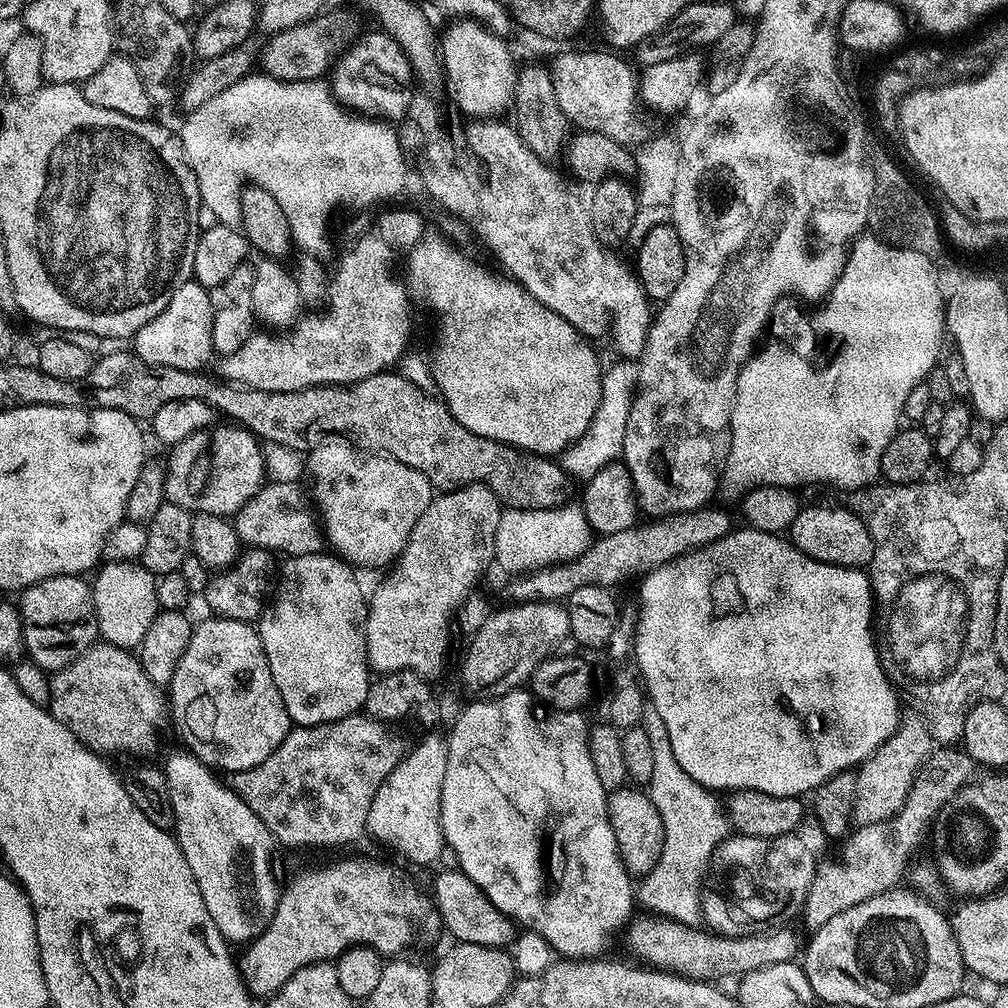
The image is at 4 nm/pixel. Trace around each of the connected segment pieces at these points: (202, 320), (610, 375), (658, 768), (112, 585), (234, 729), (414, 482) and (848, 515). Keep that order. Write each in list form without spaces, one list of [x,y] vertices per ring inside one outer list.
[[[195,279],[185,282],[174,290],[174,298],[166,302],[166,310],[158,314],[134,337],[134,351],[146,362],[154,366],[175,366],[177,370],[201,371],[208,359],[213,359],[212,351],[212,293],[206,287],[196,284]]]
[[[628,362],[614,364],[603,373],[600,385],[598,410],[586,430],[586,434],[569,444],[562,453],[562,468],[573,481],[587,482],[602,470],[602,466],[619,461],[624,451],[624,422],[626,419],[626,402],[634,395],[634,368]]]
[[[645,707],[642,727],[650,738],[654,753],[654,774],[650,788],[654,793],[654,806],[662,817],[664,841],[660,860],[654,870],[650,870],[639,881],[638,900],[648,907],[645,909],[649,913],[692,926],[701,919],[700,889],[708,860],[717,845],[729,835],[730,821],[718,801],[695,800],[692,797],[701,795],[702,789],[694,782],[694,778],[690,778],[690,774],[686,774],[686,770],[682,770],[682,766],[678,766],[678,758],[674,758],[674,749],[670,747],[670,734],[666,734],[666,722],[662,722],[658,710]]]
[[[118,561],[105,563],[100,573],[95,573],[96,581],[91,581],[92,601],[98,618],[99,639],[129,650],[139,649],[142,638],[146,638],[146,629],[154,622],[156,613],[161,611],[156,597],[157,577],[143,567],[140,562]]]
[[[208,619],[212,620],[204,620],[193,627],[190,646],[186,646],[186,654],[182,654],[178,670],[174,670],[170,685],[170,716],[172,720],[176,719],[176,728],[188,747],[185,749],[203,764],[225,774],[250,770],[266,762],[269,754],[278,750],[290,730],[290,719],[271,677],[257,629],[242,620]]]
[[[339,438],[325,439],[318,447],[307,453],[306,460],[308,460],[308,476],[312,479],[311,499],[322,521],[323,535],[327,543],[328,540],[332,543],[331,551],[357,569],[384,567],[387,569],[408,545],[408,536],[414,530],[418,518],[422,518],[422,514],[434,499],[432,484],[418,470],[398,462],[393,456],[365,454],[351,443]]]
[[[801,507],[798,518],[794,518],[790,529],[792,545],[802,554],[818,562],[833,564],[839,568],[867,569],[874,558],[874,542],[868,528],[857,513],[847,507],[841,508],[808,508]]]

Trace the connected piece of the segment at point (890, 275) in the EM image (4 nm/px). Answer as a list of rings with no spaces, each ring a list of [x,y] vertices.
[[[872,234],[861,235],[851,245],[842,274],[826,300],[834,310],[834,318],[838,320],[838,327],[846,338],[846,354],[827,379],[817,380],[811,385],[810,395],[804,395],[803,388],[804,384],[806,385],[806,380],[803,375],[798,374],[796,365],[781,363],[778,354],[766,354],[761,351],[758,359],[754,358],[745,364],[736,379],[736,401],[732,407],[732,445],[728,451],[726,480],[729,480],[734,487],[740,488],[739,490],[756,488],[759,484],[782,486],[793,490],[799,489],[799,484],[833,484],[836,488],[851,490],[866,488],[869,484],[877,483],[880,476],[880,459],[886,446],[890,446],[890,442],[901,427],[904,403],[907,396],[910,395],[910,390],[921,387],[941,359],[940,346],[944,340],[946,341],[946,325],[944,323],[946,301],[938,290],[938,280],[934,266],[925,255],[915,253],[914,250],[894,248]]]

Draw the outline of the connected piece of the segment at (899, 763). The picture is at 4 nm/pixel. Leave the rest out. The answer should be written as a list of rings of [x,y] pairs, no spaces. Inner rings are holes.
[[[915,710],[901,711],[900,723],[890,738],[886,738],[878,750],[874,750],[874,754],[859,765],[856,772],[856,801],[852,803],[851,819],[861,826],[880,823],[895,815],[906,802],[916,772],[929,753],[930,737],[923,716]]]

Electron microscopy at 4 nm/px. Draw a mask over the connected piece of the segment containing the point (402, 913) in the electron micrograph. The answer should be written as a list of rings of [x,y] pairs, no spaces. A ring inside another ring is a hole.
[[[352,856],[321,868],[308,868],[288,885],[285,883],[268,929],[243,949],[244,957],[239,957],[238,967],[249,993],[256,998],[267,998],[306,965],[335,961],[348,948],[372,948],[385,957],[396,958],[415,944],[430,943],[439,932],[442,925],[433,897],[429,893],[427,896],[398,865]]]

